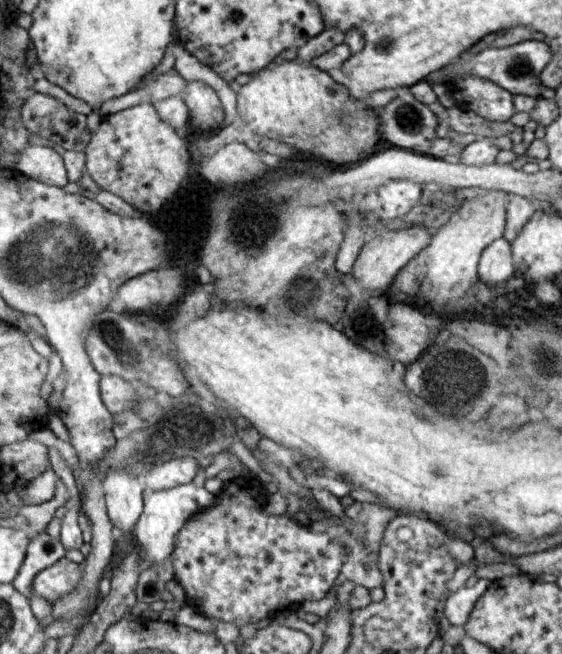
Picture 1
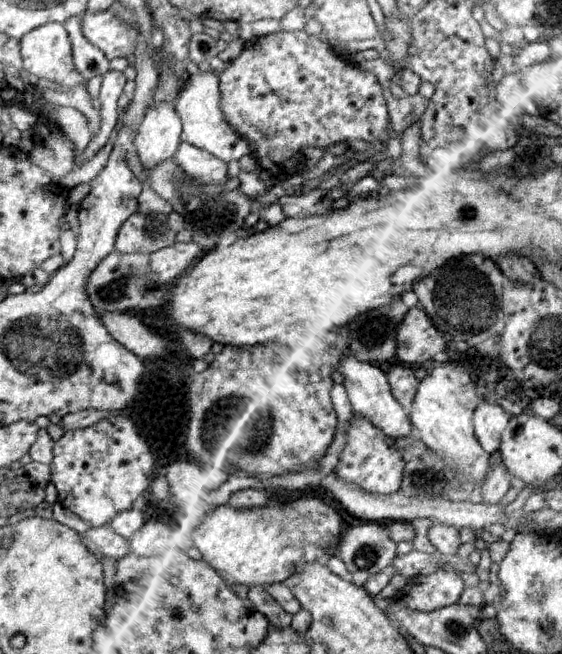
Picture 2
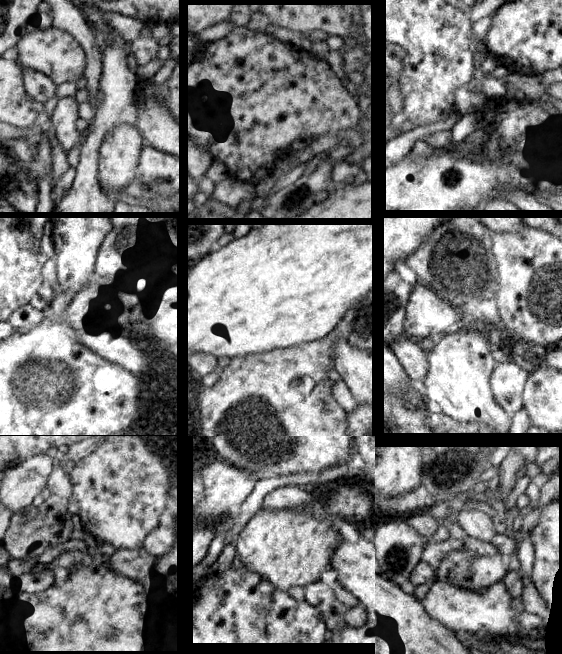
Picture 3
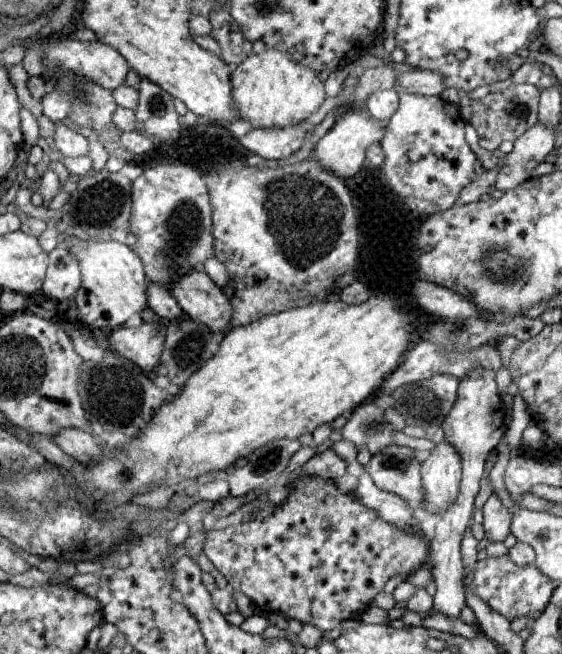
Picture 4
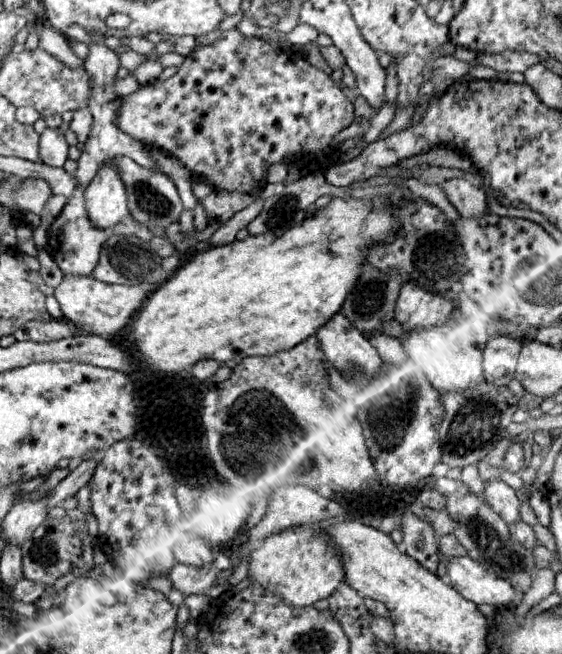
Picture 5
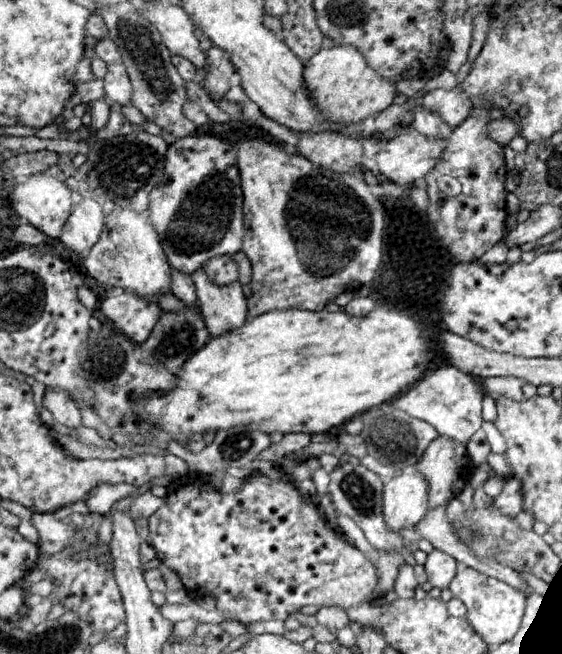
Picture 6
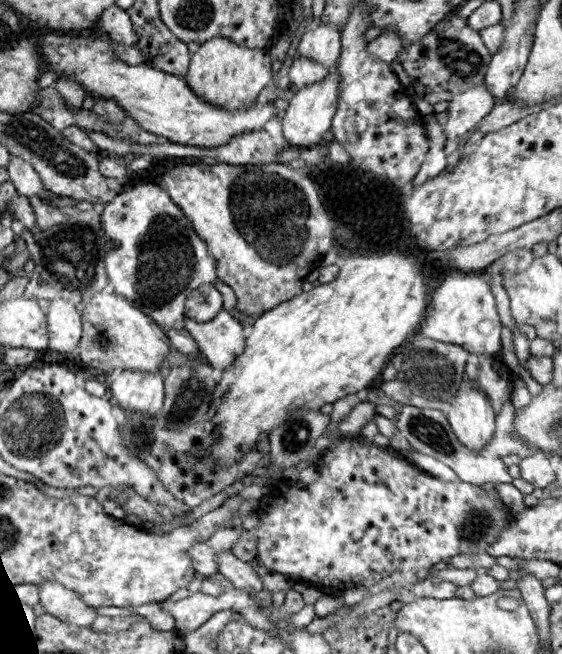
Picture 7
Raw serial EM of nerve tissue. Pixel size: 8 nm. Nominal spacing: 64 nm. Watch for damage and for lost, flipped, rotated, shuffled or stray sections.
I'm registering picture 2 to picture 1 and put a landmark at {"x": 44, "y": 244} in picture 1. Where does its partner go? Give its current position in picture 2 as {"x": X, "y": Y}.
{"x": 31, "y": 360}

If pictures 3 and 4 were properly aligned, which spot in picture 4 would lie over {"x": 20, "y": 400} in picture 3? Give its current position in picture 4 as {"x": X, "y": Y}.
{"x": 528, "y": 244}

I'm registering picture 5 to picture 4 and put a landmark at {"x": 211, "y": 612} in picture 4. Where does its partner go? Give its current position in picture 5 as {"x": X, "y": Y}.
{"x": 346, "y": 47}

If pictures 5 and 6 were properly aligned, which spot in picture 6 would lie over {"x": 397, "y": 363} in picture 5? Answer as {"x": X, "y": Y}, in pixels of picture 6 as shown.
{"x": 176, "y": 266}

